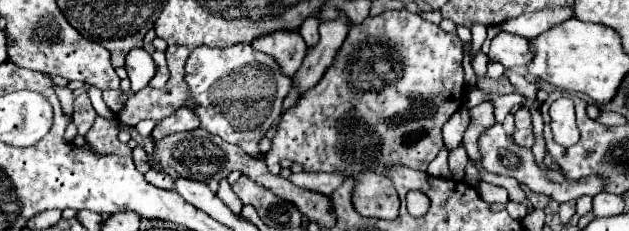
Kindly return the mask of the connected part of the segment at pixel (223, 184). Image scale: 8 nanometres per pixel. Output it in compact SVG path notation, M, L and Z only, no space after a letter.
M227 178L221 179L219 189L216 194L222 202L236 215L239 215L243 207L243 203L232 191L231 186L227 182Z

